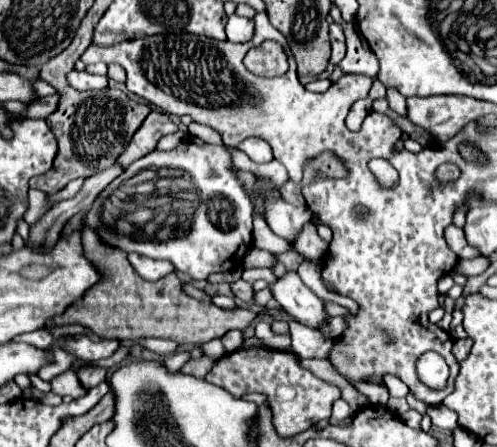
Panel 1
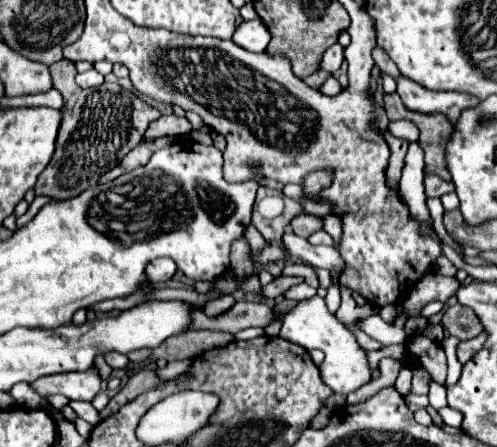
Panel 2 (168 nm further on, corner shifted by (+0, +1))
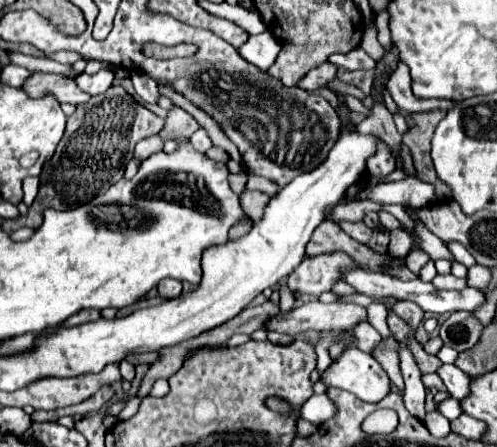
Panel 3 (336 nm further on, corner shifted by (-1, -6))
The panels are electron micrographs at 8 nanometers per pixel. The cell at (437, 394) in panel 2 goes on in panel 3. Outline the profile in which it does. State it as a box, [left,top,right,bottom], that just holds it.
[437,397,461,421]

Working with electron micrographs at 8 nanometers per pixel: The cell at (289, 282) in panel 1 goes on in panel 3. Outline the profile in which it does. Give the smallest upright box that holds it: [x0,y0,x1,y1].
[321,347,389,403]

